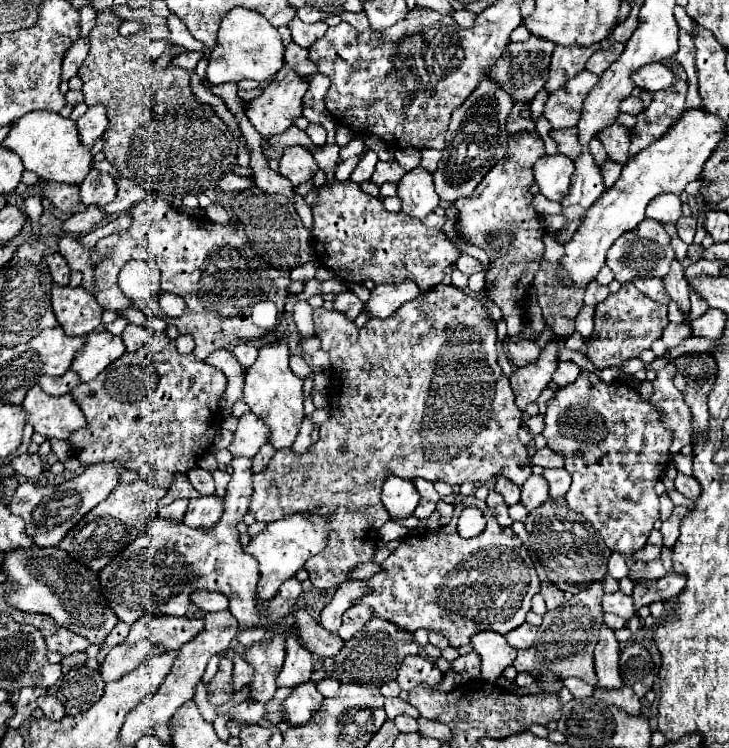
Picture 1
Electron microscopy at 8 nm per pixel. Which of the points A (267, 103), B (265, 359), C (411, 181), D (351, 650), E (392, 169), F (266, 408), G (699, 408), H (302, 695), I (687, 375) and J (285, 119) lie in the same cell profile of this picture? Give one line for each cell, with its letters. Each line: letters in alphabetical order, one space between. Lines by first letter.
A J
B F
C
D
E
G I
H

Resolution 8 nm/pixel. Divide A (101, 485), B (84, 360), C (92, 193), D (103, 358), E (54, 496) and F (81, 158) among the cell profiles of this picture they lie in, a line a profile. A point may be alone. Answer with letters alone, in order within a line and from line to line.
A E
B D
C
F

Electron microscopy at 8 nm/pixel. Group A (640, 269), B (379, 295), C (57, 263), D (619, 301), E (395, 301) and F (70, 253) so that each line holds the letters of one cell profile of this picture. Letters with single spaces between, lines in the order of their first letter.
A
B E
C
D
F

